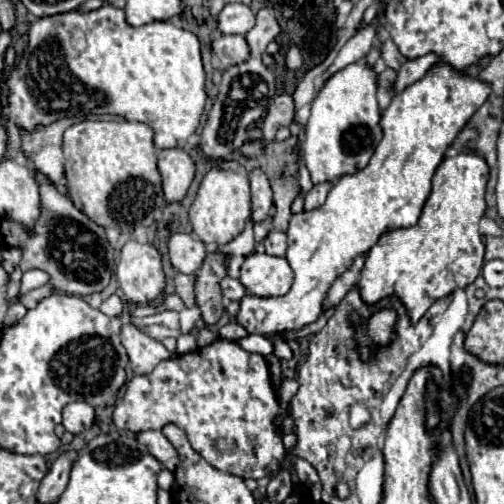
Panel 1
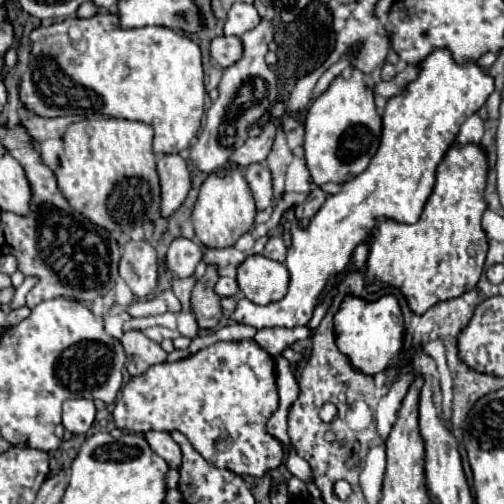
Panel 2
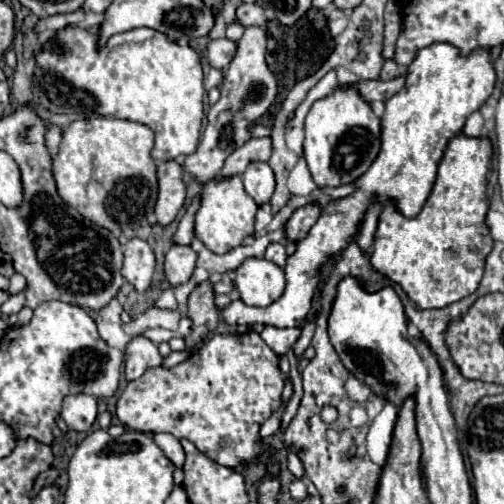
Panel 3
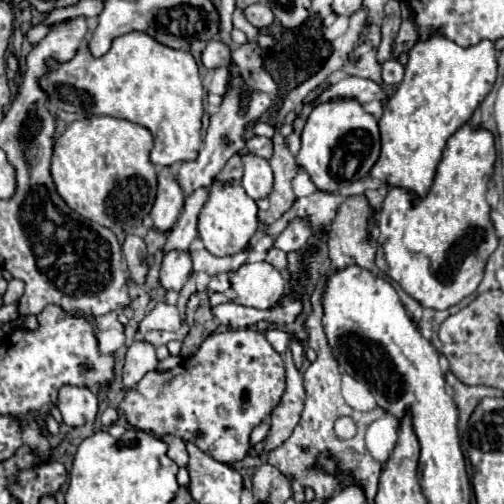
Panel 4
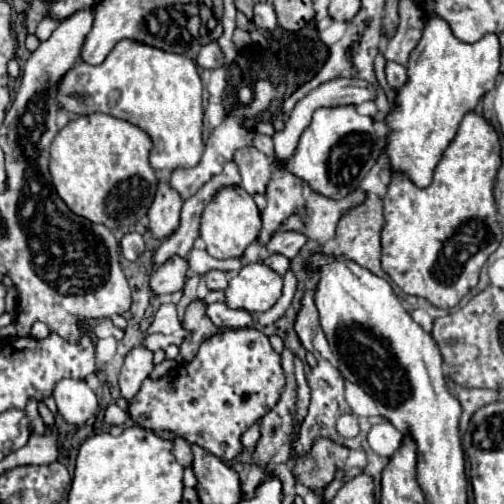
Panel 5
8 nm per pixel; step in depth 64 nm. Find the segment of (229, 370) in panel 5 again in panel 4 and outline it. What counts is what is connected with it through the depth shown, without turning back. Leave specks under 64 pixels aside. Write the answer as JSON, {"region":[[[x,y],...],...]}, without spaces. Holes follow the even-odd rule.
{"region":[[[226,330],[214,332],[204,340],[198,352],[172,370],[148,372],[132,390],[126,390],[118,412],[128,420],[130,426],[152,432],[156,436],[174,434],[186,442],[196,444],[202,452],[210,454],[222,464],[240,462],[250,452],[252,430],[272,414],[286,390],[286,370],[282,356],[266,342],[264,334],[258,330]]]}

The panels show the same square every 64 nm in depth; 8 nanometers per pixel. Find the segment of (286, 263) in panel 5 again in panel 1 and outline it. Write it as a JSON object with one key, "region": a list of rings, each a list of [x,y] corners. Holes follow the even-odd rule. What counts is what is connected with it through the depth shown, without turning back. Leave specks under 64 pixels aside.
{"region":[[[270,230],[268,236],[264,238],[264,246],[266,246],[266,252],[272,254],[272,256],[284,256],[286,254],[286,234],[284,232],[278,232],[278,230]]]}

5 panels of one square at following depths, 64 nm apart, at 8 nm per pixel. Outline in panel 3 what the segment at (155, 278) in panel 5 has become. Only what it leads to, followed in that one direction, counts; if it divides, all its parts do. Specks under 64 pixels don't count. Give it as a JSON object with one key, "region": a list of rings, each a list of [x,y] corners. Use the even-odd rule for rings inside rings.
{"region":[[[174,244],[166,252],[166,262],[164,262],[164,272],[166,272],[168,282],[172,286],[188,282],[190,276],[192,276],[192,272],[194,272],[196,258],[198,258],[198,254],[192,250],[192,246]]]}

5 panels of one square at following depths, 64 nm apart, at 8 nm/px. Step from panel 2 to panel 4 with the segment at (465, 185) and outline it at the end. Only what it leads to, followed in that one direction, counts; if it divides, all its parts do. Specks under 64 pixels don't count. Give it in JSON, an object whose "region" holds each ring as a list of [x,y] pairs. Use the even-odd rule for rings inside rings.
{"region":[[[464,124],[456,134],[450,136],[442,162],[438,164],[434,184],[424,198],[414,198],[402,188],[392,188],[382,204],[382,210],[378,214],[376,266],[426,308],[448,310],[462,298],[470,296],[482,280],[488,256],[498,246],[498,236],[490,222],[490,204],[486,202],[486,190],[488,180],[494,172],[494,162],[494,136],[484,128],[474,130],[470,124]]]}

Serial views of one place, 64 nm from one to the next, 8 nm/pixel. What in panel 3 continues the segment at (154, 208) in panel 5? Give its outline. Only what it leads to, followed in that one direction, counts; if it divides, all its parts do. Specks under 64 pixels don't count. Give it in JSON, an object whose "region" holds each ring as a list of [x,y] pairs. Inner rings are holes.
{"region":[[[178,160],[158,162],[158,182],[160,194],[156,202],[156,218],[158,224],[166,226],[178,216],[186,200],[186,182],[180,162]]]}

